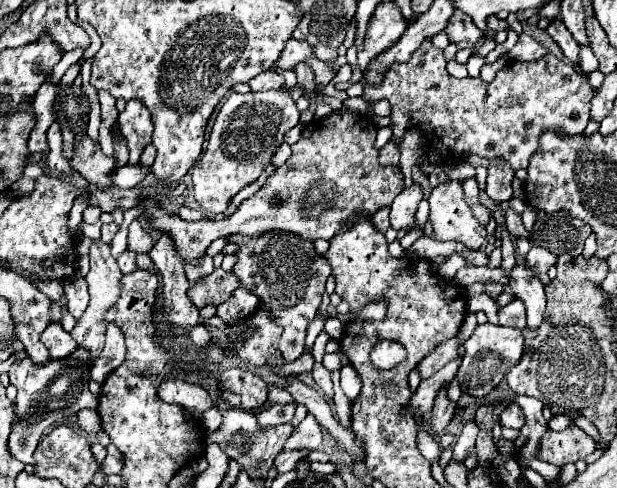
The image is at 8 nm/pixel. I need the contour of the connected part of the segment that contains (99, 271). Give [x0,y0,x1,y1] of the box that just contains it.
[71,239,123,361]

